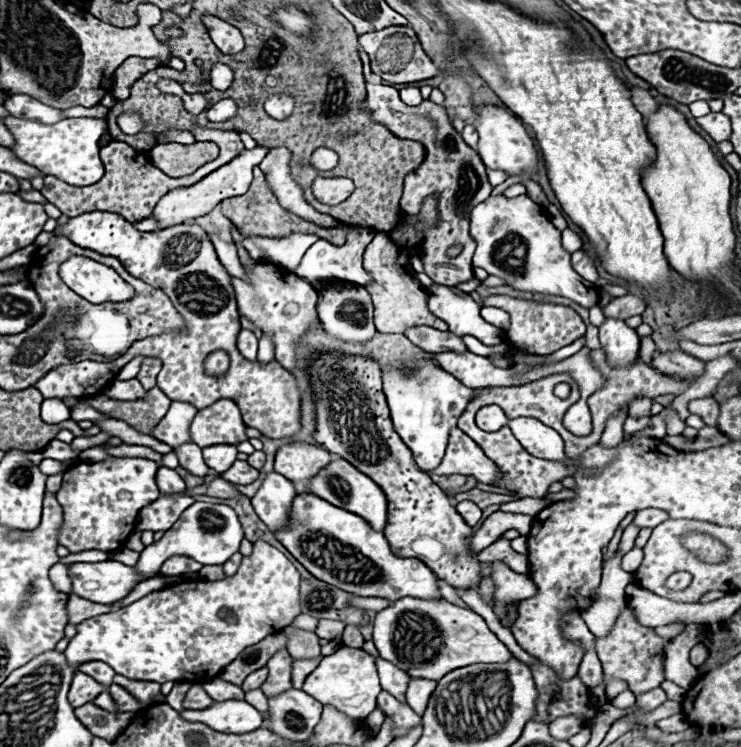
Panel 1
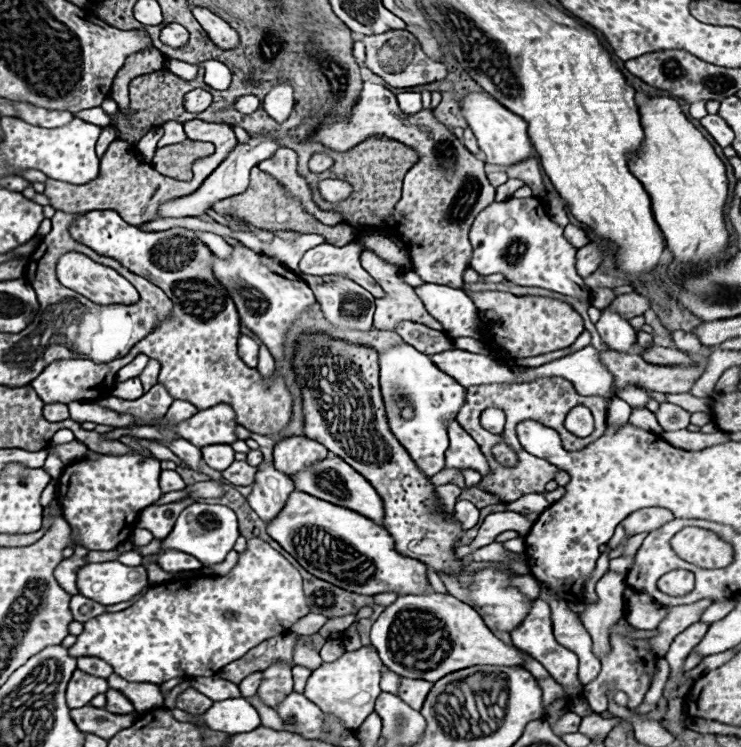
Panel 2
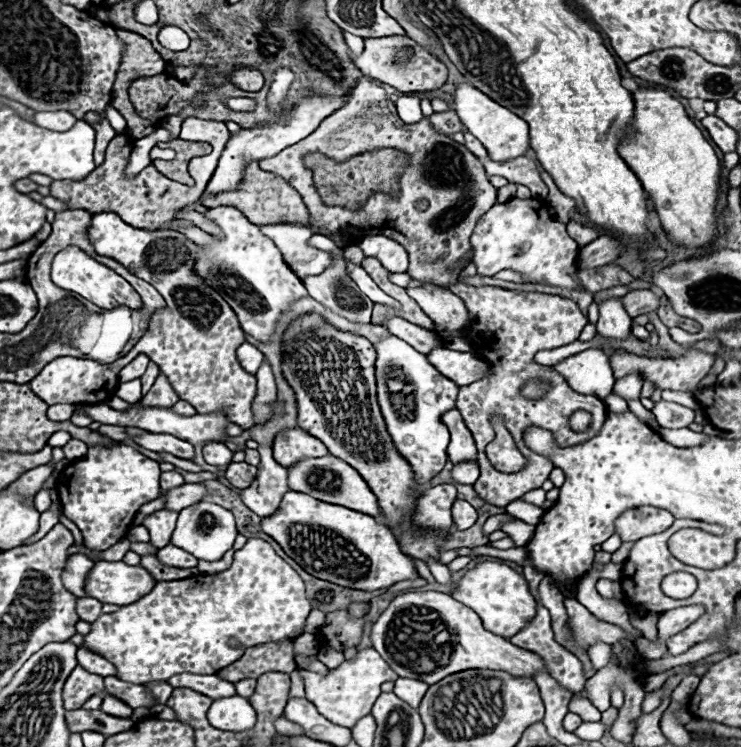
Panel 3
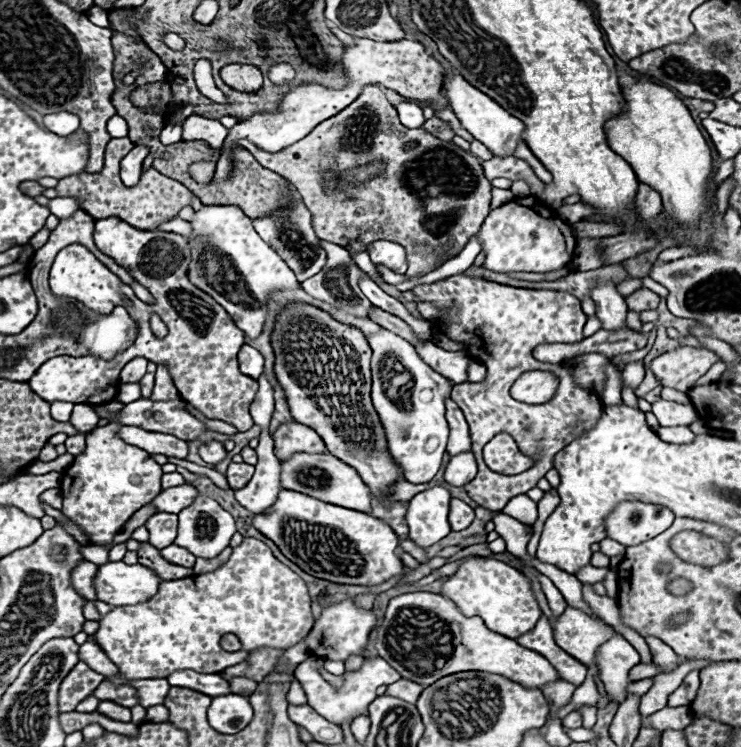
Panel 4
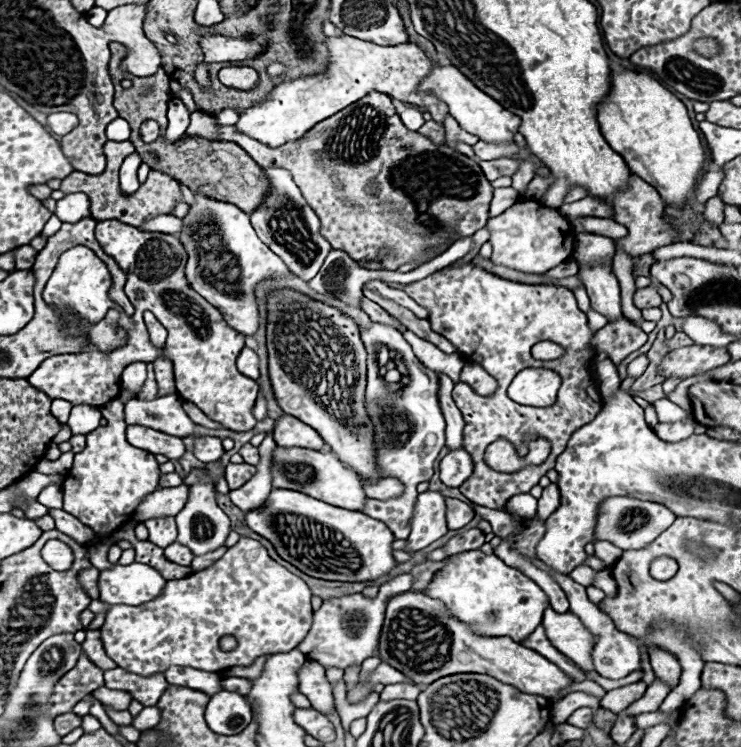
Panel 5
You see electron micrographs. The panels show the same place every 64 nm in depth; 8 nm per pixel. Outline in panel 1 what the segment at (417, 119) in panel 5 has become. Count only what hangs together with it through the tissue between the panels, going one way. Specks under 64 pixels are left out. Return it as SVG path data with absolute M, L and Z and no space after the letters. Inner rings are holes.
M414 86L400 90L400 98L402 98L402 100L408 104L408 106L418 106L418 104L422 102L422 94L420 94L420 88L414 88Z

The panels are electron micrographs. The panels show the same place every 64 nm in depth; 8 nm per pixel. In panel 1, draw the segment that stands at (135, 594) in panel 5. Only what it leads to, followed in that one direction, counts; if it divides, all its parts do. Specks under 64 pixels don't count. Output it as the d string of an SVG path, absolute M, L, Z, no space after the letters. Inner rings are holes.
M116 560L106 562L74 562L68 568L72 578L72 594L98 604L112 604L126 598L138 580L138 574Z

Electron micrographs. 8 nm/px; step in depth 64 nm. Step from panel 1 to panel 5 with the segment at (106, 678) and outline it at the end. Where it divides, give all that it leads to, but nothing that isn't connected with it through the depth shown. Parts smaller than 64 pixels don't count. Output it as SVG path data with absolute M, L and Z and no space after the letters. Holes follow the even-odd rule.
M88 630L86 640L82 644L82 652L92 660L94 666L100 666L100 670L112 670L116 664L104 654L104 646L100 642L100 632L98 630Z

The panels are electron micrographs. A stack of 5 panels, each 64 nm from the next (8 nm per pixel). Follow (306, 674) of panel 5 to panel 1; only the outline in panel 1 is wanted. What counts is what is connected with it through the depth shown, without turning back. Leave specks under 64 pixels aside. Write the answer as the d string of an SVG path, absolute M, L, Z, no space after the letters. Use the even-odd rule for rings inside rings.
M340 646L334 654L324 656L318 668L308 674L302 690L322 704L332 704L352 718L366 718L376 708L376 696L380 694L380 682L376 674L376 658L360 648Z

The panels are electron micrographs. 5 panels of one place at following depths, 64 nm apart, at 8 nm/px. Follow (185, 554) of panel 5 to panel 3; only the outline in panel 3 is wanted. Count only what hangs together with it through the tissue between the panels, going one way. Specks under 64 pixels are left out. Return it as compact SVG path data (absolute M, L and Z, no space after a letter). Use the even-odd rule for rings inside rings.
M172 544L160 548L156 552L156 556L164 566L170 566L170 568L194 568L194 566L198 566L198 560L192 554L180 550L180 548L172 546Z

